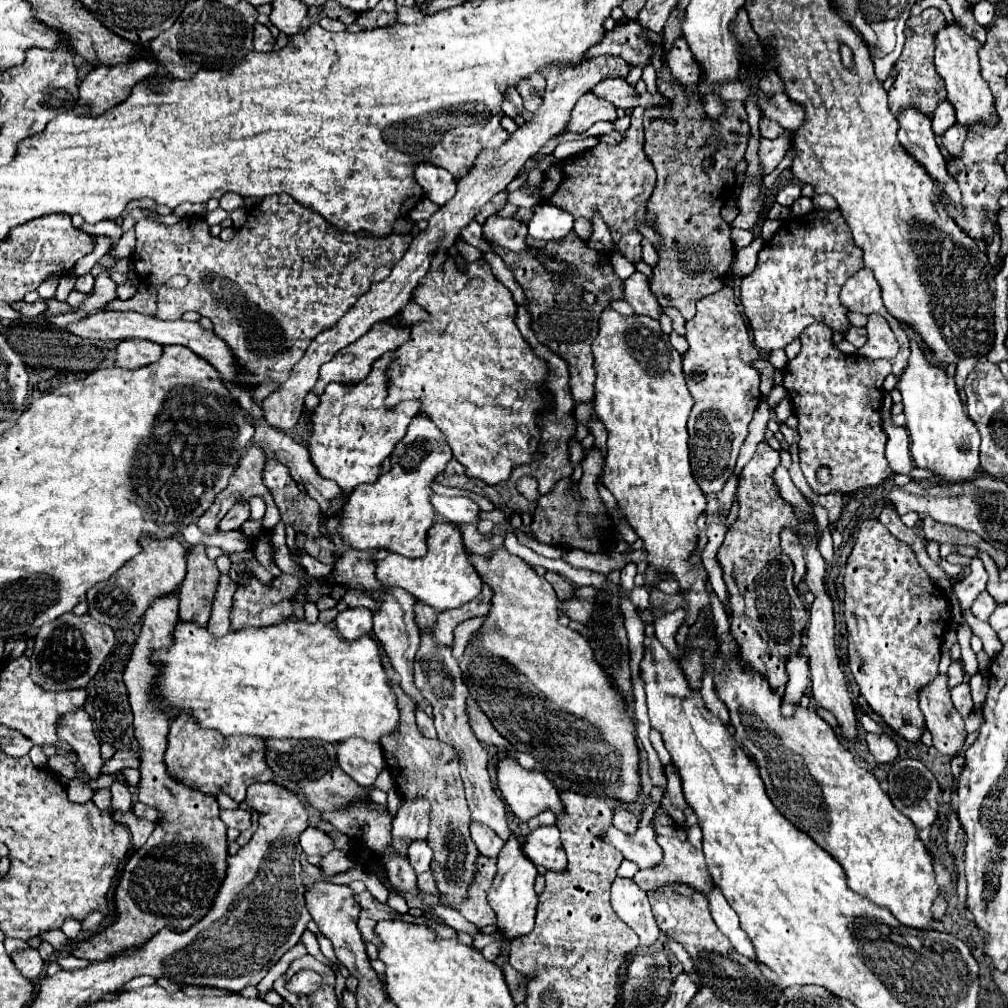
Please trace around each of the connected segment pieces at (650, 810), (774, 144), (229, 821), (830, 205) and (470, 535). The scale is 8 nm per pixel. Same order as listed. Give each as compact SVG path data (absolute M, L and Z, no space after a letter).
M654 787L651 791L652 802L642 813L640 826L636 830L636 834L628 836L624 832L620 832L618 828L610 826L608 834L604 838L608 838L608 842L612 846L616 846L624 858L632 860L634 864L638 864L638 868L656 868L662 862L662 850L660 844L656 842L656 830L650 826L655 810L661 802L663 791L659 787Z
M786 130L780 138L776 140L766 140L762 138L760 144L760 158L764 162L764 174L770 174L784 158L784 154L794 146L794 138L792 138L792 130Z
M234 808L234 810L220 810L220 820L230 826L230 828L238 828L240 832L248 830L252 826L252 816L248 810L242 808Z
M815 194L813 205L821 210L834 210L837 208L837 202L828 194Z
M460 526L460 530L462 530L464 544L466 544L466 548L468 548L472 554L490 558L494 550L504 548L504 540L502 540L500 534L482 536L482 534L476 530L476 526Z

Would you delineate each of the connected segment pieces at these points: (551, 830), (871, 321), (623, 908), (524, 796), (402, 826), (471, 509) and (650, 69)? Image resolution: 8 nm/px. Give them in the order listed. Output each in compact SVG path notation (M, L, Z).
M542 826L526 836L524 854L536 864L552 872L564 872L568 866L566 852L560 842L560 830L556 826Z
M870 314L868 316L868 342L860 350L860 356L866 358L892 358L898 354L898 342L894 332L890 330L888 322L880 314Z
M618 878L612 884L610 902L620 920L640 936L640 946L652 946L658 938L658 926L652 916L646 892L640 890L630 878Z
M498 754L498 790L502 792L506 804L512 808L512 812L524 822L536 818L540 812L546 812L546 810L554 812L556 816L566 814L564 802L562 802L558 790L548 782L548 778L544 774L540 774L536 770L524 770L516 760L502 756L502 754Z
M428 800L402 802L392 822L392 836L398 840L408 838L410 842L424 840L428 836L428 814Z
M434 494L432 496L432 504L436 506L436 514L438 518L442 520L448 520L448 522L472 522L472 524L478 524L480 522L480 506L470 500L470 498L446 498L446 496L438 496Z
M652 64L643 68L643 73L641 79L645 82L647 91L650 93L657 92L657 84L656 84L656 70Z

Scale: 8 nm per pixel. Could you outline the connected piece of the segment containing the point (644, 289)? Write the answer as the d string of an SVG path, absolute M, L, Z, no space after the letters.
M634 272L622 282L622 298L634 308L636 314L646 314L650 318L660 316L660 308L654 294L650 292L648 278L640 272Z

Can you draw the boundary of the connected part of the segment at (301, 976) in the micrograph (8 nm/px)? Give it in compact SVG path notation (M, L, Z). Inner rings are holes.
M302 970L288 982L288 990L296 994L312 994L314 990L318 990L318 986L320 986L320 974L312 970Z

